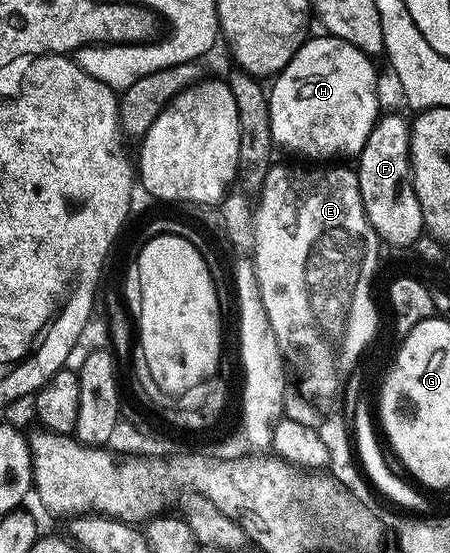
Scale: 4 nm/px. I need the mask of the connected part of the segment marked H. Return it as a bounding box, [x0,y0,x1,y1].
[267,35,381,159]

